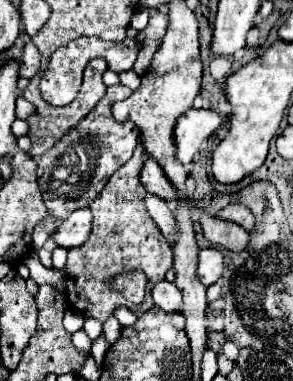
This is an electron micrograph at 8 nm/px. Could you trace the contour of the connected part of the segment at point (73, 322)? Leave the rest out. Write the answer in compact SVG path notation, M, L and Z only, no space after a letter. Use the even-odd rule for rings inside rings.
M67 308L65 318L63 318L63 324L65 324L65 328L67 328L71 334L75 334L77 330L81 330L81 328L83 328L83 322L85 322L85 318L79 316L79 312L71 312L71 308Z

